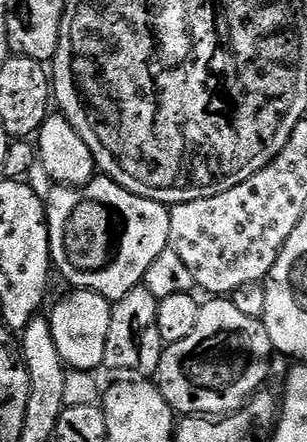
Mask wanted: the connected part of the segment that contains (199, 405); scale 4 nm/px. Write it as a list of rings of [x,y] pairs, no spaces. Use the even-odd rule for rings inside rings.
[[[213,297],[201,303],[199,321],[195,325],[195,330],[184,341],[170,343],[162,350],[155,382],[163,393],[167,405],[171,405],[178,416],[232,415],[268,384],[265,382],[269,379],[269,362],[272,359],[275,359],[275,352],[271,345],[271,337],[267,337],[264,322],[247,317],[239,309],[235,309],[232,298]]]

